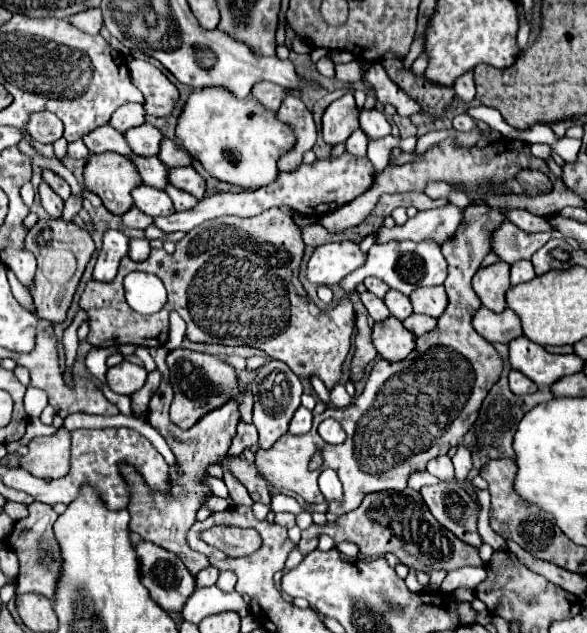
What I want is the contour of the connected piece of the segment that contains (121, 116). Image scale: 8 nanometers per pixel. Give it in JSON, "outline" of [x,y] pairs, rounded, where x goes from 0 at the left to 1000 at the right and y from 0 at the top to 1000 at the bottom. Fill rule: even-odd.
{"outline":[[[218,163],[218,166],[211,166],[211,169],[204,169],[204,172],[194,175],[194,182],[191,182],[191,188],[187,188],[187,197],[191,197],[194,204],[215,210],[218,204],[242,197],[242,194],[249,191],[245,182],[249,182],[249,179],[245,179],[245,169],[242,169],[242,166],[235,166],[235,163]]]}

